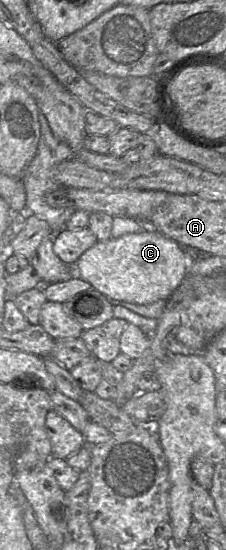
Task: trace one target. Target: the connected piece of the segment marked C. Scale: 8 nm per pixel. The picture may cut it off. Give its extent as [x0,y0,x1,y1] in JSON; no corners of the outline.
[75,232,188,305]

